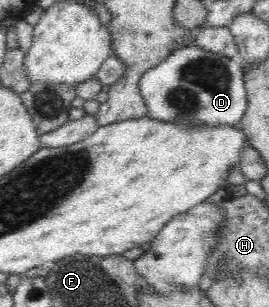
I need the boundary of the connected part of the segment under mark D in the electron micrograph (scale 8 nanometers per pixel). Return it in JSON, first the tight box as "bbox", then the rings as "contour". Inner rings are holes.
{"bbox":[139,44,248,127],"contour":[[[194,44],[173,50],[173,53],[157,67],[143,72],[139,80],[139,91],[145,100],[148,118],[178,125],[192,123],[192,125],[206,125],[206,127],[238,126],[248,104],[244,70],[238,59],[208,52]]]}

